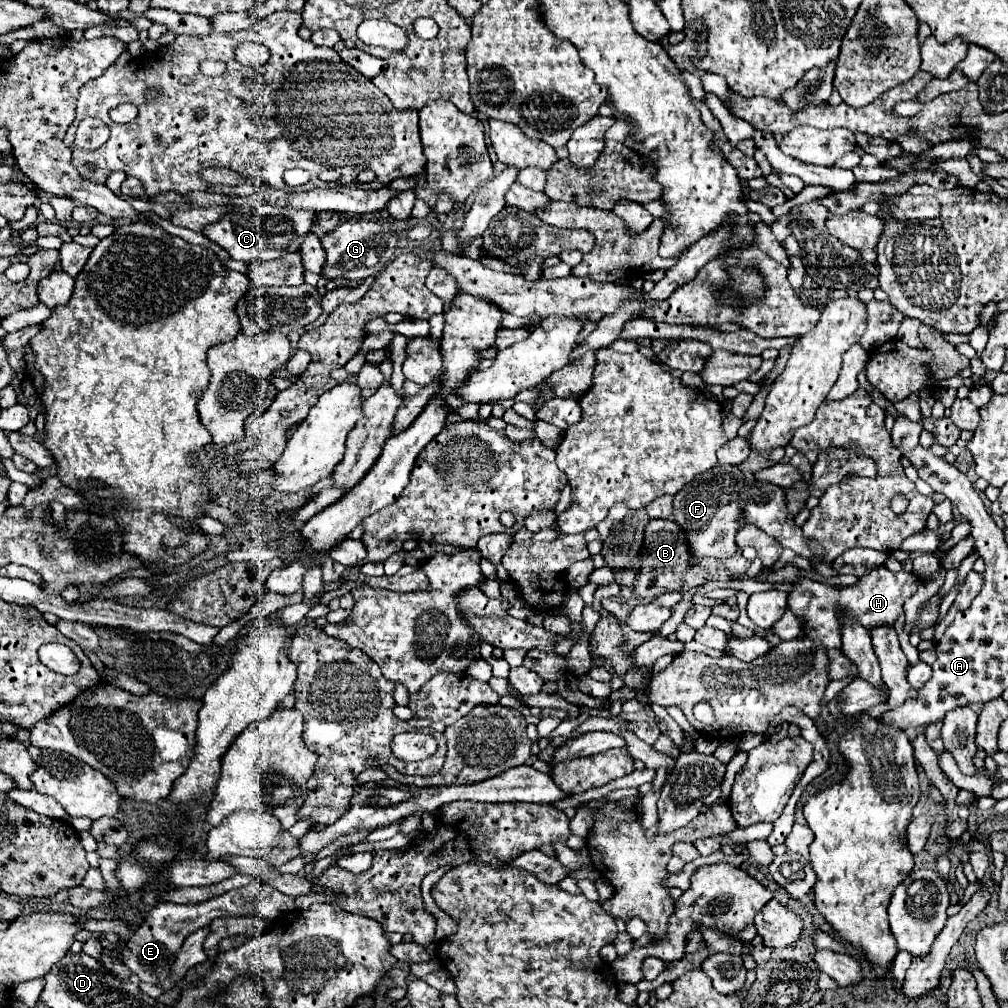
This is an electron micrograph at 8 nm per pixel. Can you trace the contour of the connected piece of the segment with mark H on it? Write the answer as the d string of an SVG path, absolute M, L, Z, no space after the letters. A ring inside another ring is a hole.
M786 566L782 570L770 572L762 570L762 574L768 574L768 582L794 582L794 590L788 596L788 604L792 612L806 622L806 634L812 640L818 640L826 650L828 650L828 668L830 668L830 678L832 680L842 680L848 676L854 676L858 670L850 660L842 654L840 650L840 616L848 616L858 620L866 630L872 630L874 626L882 624L894 624L894 620L902 614L904 600L908 600L920 586L920 578L912 572L890 572L884 566L872 570L870 574L862 576L858 584L846 586L846 588L834 588L830 584L822 582L812 582L808 578L802 578L798 574L798 568Z

